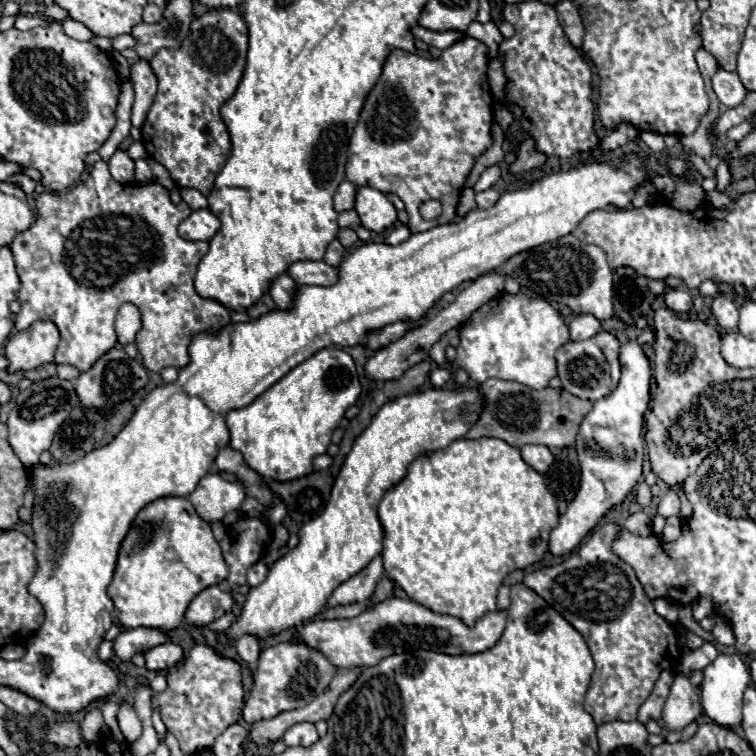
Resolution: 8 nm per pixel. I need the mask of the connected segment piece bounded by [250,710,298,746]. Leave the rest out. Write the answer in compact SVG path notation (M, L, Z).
M296 710L282 712L282 714L278 714L278 716L272 718L272 720L256 722L256 724L252 726L252 730L250 730L250 738L252 738L254 742L258 742L260 746L264 746L264 744L270 744L270 742L280 740L280 738L284 736L284 732L286 732L290 726L294 726L294 724L298 724L298 722L296 722Z

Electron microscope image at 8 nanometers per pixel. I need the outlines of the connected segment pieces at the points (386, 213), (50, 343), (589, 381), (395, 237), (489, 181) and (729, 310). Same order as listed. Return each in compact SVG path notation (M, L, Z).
M358 188L358 200L354 208L362 220L362 226L374 232L384 232L384 228L394 226L398 220L392 202L376 188Z
M38 320L30 328L26 328L22 332L14 332L6 342L6 356L10 360L8 370L10 372L32 370L32 368L38 368L42 364L54 362L54 352L56 352L58 342L60 342L60 332L52 320Z
M598 332L588 340L582 342L568 342L558 348L556 364L558 364L558 378L562 380L562 388L570 394L596 402L608 396L620 378L620 362L618 362L618 348L620 342L610 332Z
M402 224L402 226L398 226L396 230L392 230L392 234L390 234L384 242L386 242L386 244L400 244L400 242L404 242L410 234L412 234L412 232L410 232L410 228Z
M494 164L494 166L490 166L490 168L486 168L486 172L480 176L480 180L474 184L474 190L476 192L482 192L482 190L486 190L486 188L490 188L494 182L498 182L500 180L500 164Z
M718 294L714 298L714 302L712 302L712 314L716 316L718 324L724 330L734 330L738 326L738 308L736 308L736 304L728 296Z

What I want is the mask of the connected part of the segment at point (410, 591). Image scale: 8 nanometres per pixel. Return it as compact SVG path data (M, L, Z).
M458 438L454 440L450 446L430 452L430 454L420 454L410 466L406 476L394 486L390 488L382 502L380 502L380 520L384 524L386 530L386 538L384 538L384 550L382 550L382 558L384 558L384 570L386 574L408 594L410 600L438 612L438 614L450 614L456 616L460 620L464 620L468 626L472 626L480 616L484 616L488 610L496 610L496 592L504 580L504 576L512 570L522 570L526 566L532 566L536 562L542 560L542 556L548 550L548 534L550 530L558 524L558 504L554 500L554 496L550 494L550 490L544 484L544 478L540 472L536 472L532 466L528 466L522 456L520 456L520 448L510 446L508 442L500 440L500 438L476 438L476 440L466 440L466 438Z

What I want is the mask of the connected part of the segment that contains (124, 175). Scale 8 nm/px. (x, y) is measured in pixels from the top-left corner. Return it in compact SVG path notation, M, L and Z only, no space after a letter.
M124 150L114 152L114 156L108 160L108 168L116 182L120 184L134 182L134 160Z

